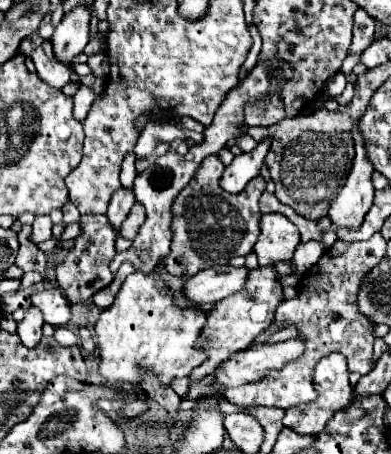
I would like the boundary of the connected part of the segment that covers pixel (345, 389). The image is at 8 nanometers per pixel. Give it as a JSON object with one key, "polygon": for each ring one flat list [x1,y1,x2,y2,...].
{"polygon":[[332,353,332,355,326,355,318,361,316,365,316,371,314,371,314,387,318,391,318,399,314,403,304,403,304,405,296,405,296,407,290,407,286,411,286,417,284,417,284,425,302,433,302,435,316,435,320,433,328,419,332,419,332,415,336,411,342,411,344,407,348,407,354,399,354,387,350,385,348,381,348,367,346,367,346,359,344,355,340,353]]}

